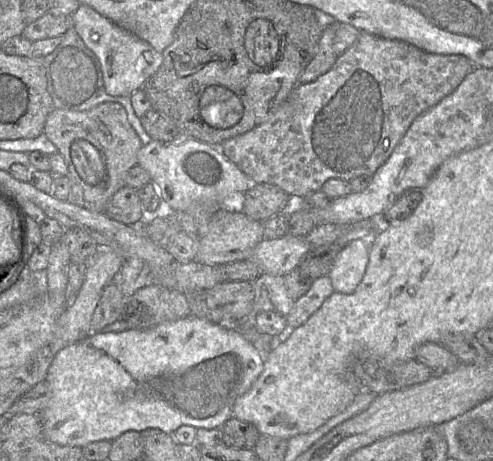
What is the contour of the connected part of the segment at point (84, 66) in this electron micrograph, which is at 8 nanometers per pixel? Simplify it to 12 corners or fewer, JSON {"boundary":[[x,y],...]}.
{"boundary":[[72,26],[41,61],[55,109],[119,103],[151,142],[130,96],[105,91],[99,59]]}

